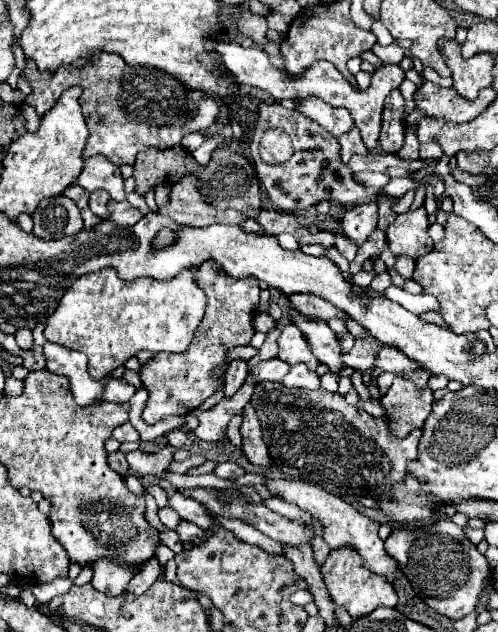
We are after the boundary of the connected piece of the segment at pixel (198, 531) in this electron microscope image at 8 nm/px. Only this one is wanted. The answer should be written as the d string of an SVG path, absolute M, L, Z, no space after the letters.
M185 520L177 526L177 534L181 536L181 542L185 542L185 544L189 544L189 542L193 542L193 540L207 540L207 538L209 538L203 528L199 528L199 526L195 526L195 524L189 524L189 522L185 522Z

